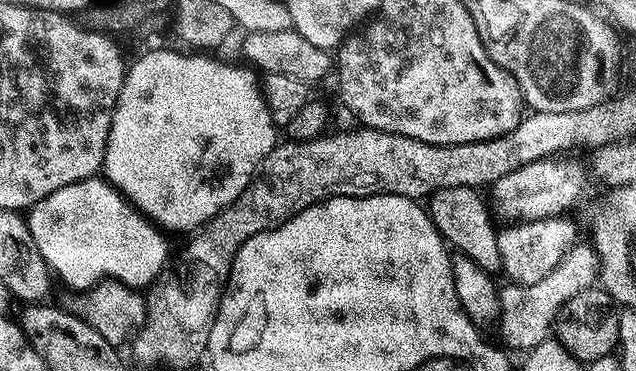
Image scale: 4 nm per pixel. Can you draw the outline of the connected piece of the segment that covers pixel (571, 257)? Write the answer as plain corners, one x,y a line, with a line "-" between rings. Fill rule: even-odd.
578,247
568,250
559,267
541,281
533,285
507,285
507,288
504,286
500,290
497,324
499,323
499,335
504,339
502,342
508,348
516,347
520,353
526,353
541,345
541,341
552,334
555,318
565,301
569,301
569,297
577,297
577,293
589,289
596,282
597,267
592,252
588,248
587,252
585,248

